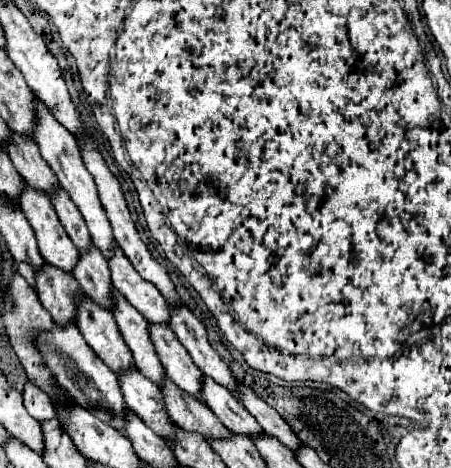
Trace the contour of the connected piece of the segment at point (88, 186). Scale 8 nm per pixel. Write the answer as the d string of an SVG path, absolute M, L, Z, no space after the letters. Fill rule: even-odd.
M41 106L41 110L37 110L37 114L41 114L41 122L37 122L37 146L39 146L39 150L41 150L41 156L49 162L51 170L57 174L57 178L59 178L59 182L61 182L61 188L69 194L69 198L71 198L71 200L75 202L75 206L79 208L83 220L85 220L87 226L89 226L93 244L95 244L97 250L109 260L109 258L113 256L113 248L117 246L117 242L115 242L115 238L113 238L113 228L111 228L111 224L109 224L109 220L107 220L105 208L103 208L101 202L99 202L93 176L87 172L87 168L85 168L85 164L83 164L79 146L77 146L77 142L73 142L73 138L69 138L69 132L67 132L63 126L57 126L57 122L53 122L53 116L49 114L49 110L45 110L45 106Z

